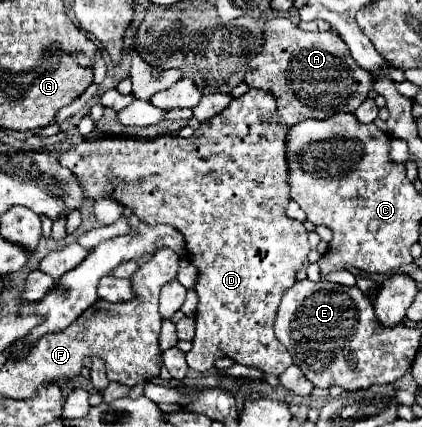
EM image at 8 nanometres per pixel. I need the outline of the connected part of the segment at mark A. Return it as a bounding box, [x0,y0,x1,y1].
[244,17,372,127]

